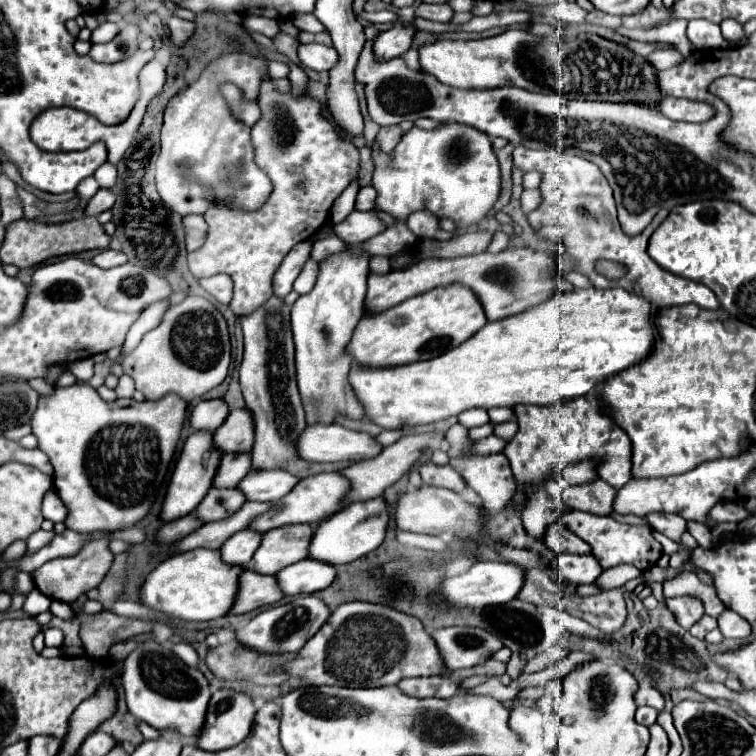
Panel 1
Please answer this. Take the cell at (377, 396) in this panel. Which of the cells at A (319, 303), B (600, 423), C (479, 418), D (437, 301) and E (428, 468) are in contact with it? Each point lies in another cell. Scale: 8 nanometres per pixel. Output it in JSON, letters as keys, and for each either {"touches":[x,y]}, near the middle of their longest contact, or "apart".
{"A":{"touches":[354,392]},"B":{"touches":[551,403]},"C":{"touches":[471,409]},"D":{"touches":[420,360]},"E":"apart"}

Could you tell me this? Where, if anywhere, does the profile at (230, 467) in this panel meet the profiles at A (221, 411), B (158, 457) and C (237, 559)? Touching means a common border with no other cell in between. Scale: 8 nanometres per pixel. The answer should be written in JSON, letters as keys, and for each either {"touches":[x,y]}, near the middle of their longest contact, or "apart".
{"A":"apart","B":"apart","C":"apart"}

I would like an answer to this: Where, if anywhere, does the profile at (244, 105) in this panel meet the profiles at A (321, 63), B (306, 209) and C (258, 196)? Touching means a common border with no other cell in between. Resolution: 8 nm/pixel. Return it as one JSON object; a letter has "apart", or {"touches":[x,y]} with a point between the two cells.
{"A":"apart","B":{"touches":[259,115]},"C":{"touches":[228,106]}}

